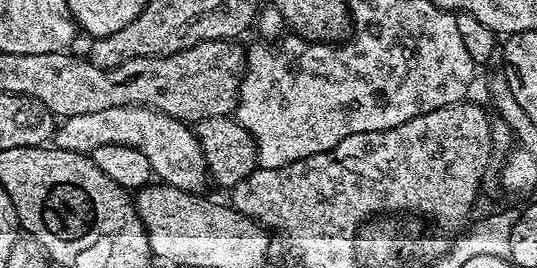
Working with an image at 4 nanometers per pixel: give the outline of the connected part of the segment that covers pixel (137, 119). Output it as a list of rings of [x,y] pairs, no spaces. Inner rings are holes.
[[[116,106],[100,112],[61,119],[56,124],[51,143],[59,149],[90,155],[102,145],[129,145],[146,156],[154,176],[169,187],[202,194],[206,190],[206,183],[209,183],[206,158],[203,157],[196,132],[180,119],[152,107]]]

